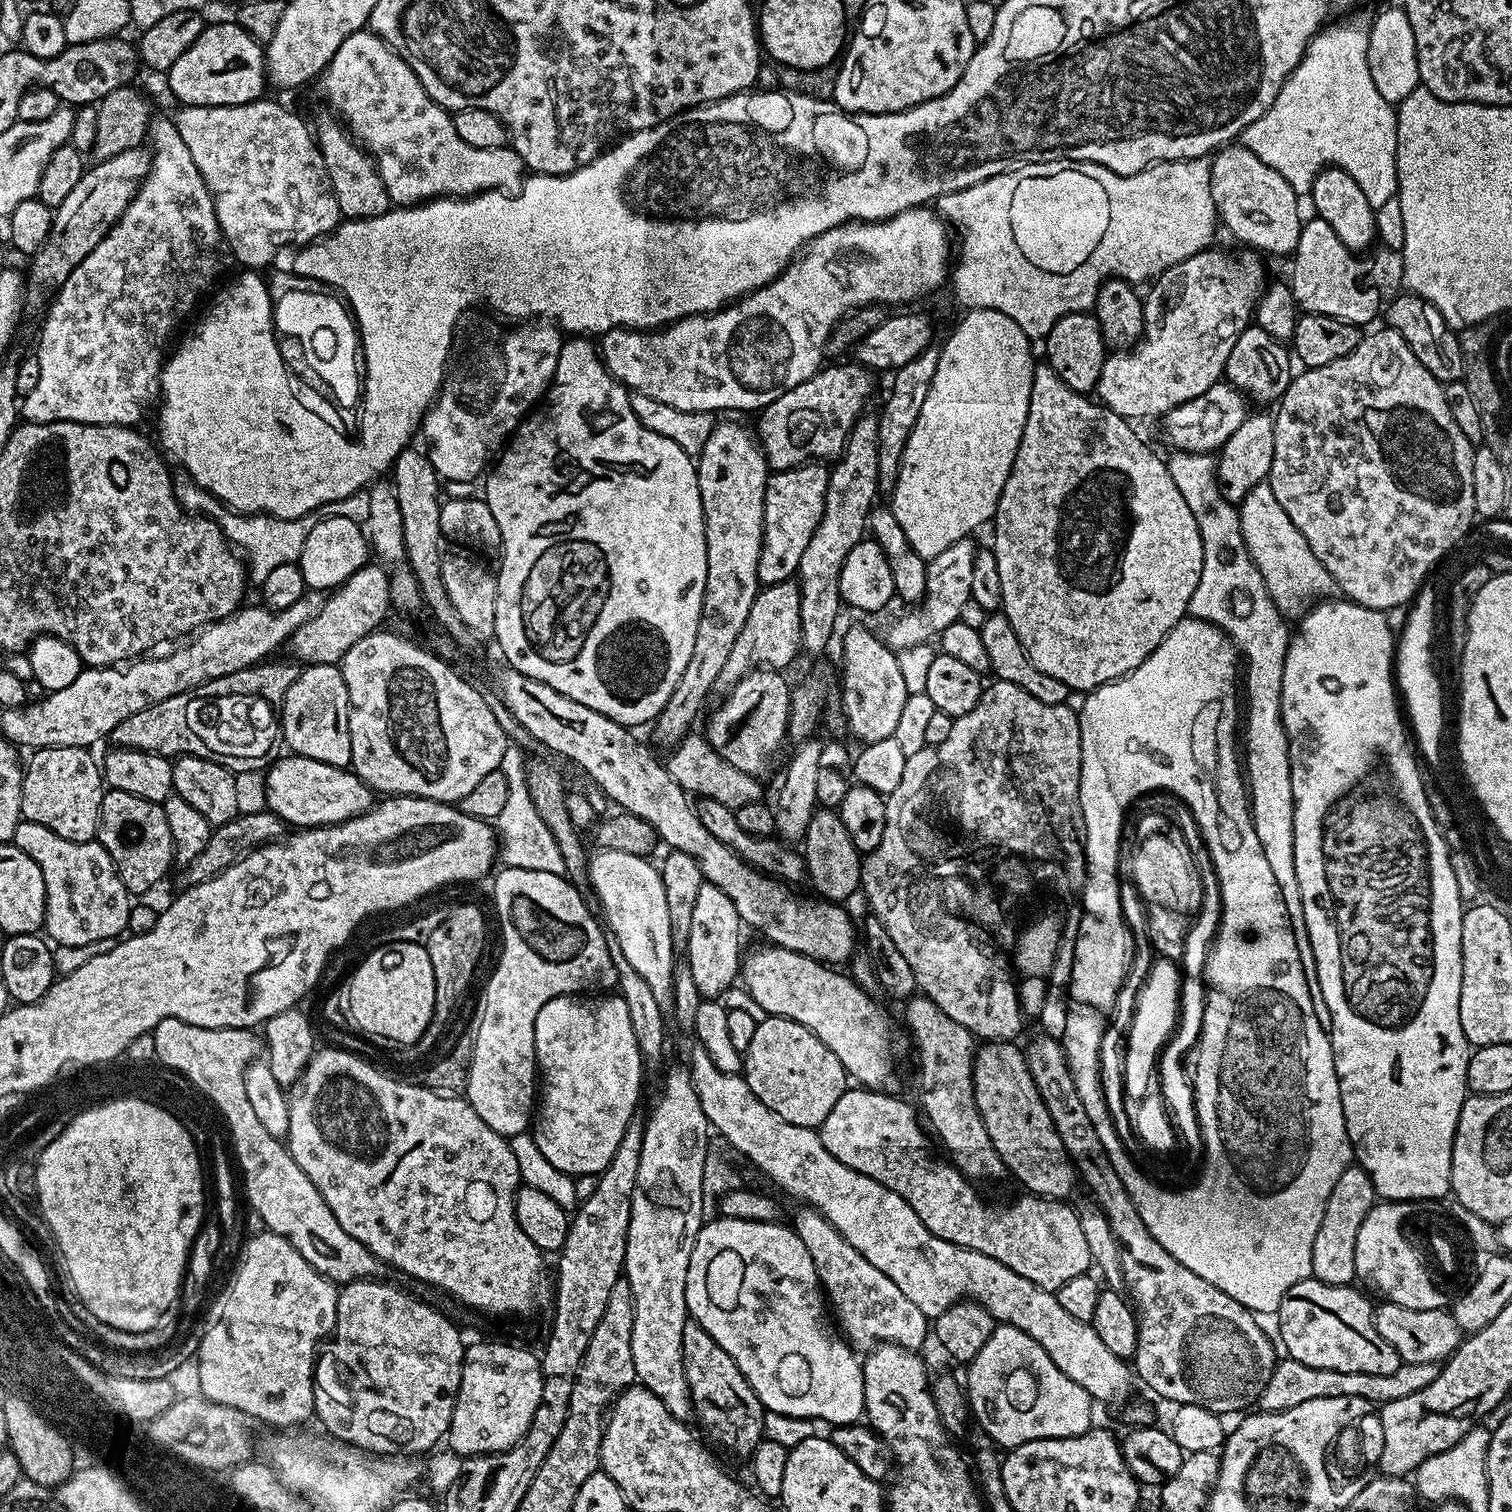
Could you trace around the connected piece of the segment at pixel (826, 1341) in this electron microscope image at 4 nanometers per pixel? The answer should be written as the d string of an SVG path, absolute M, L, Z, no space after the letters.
M723 1218L709 1219L701 1228L698 1238L694 1242L694 1254L690 1254L690 1270L686 1270L686 1306L688 1307L689 1317L695 1323L702 1326L702 1330L706 1330L706 1334L710 1334L710 1338L714 1338L714 1342L718 1342L718 1346L722 1346L722 1350L726 1350L726 1354L730 1354L730 1358L734 1358L734 1362L738 1366L738 1370L742 1370L742 1374L746 1378L746 1382L750 1382L750 1386L754 1390L754 1394L758 1394L758 1398L764 1403L765 1409L769 1413L777 1412L780 1416L793 1416L796 1420L825 1420L828 1426L838 1424L855 1424L864 1416L864 1365L861 1357L854 1351L853 1345L838 1331L837 1325L834 1323L833 1317L830 1315L829 1309L826 1307L826 1297L824 1289L820 1286L820 1279L814 1270L814 1258L810 1258L810 1250L806 1250L802 1246L802 1240L798 1238L796 1232L784 1222L750 1222L749 1220L726 1220Z

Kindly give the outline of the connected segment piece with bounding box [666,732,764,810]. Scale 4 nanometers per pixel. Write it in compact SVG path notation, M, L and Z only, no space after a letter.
M691 732L686 735L667 756L666 767L670 778L674 778L674 782L678 782L689 795L720 802L733 810L763 799L763 783L757 777L730 766L701 733L698 735L698 732Z

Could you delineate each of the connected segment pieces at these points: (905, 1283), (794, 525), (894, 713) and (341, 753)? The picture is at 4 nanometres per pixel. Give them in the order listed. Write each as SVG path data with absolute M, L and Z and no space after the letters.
M693 1046L689 1050L686 1067L689 1078L694 1082L698 1102L702 1102L702 1114L706 1114L709 1125L715 1131L717 1128L724 1135L725 1142L734 1151L741 1152L754 1167L761 1168L784 1191L797 1196L807 1207L821 1212L832 1223L834 1230L838 1230L838 1234L842 1234L842 1238L846 1238L846 1242L850 1242L850 1246L854 1246L854 1250L858 1250L858 1254L862 1254L862 1258L866 1258L870 1266L878 1266L878 1270L882 1270L882 1274L886 1274L886 1278L890 1278L890 1282L894 1282L894 1286L898 1286L898 1290L902 1290L902 1294L906 1294L906 1298L910 1298L910 1302L914 1302L914 1306L918 1306L924 1316L941 1316L947 1308L965 1298L980 1298L988 1288L986 1307L989 1314L1001 1325L1013 1324L1018 1330L1034 1338L1034 1342L1040 1344L1046 1354L1050 1354L1054 1366L1058 1366L1058 1370L1062 1370L1062 1374L1066 1374L1070 1382L1078 1382L1084 1392L1090 1393L1093 1401L1129 1399L1127 1396L1132 1390L1132 1380L1134 1384L1134 1372L1129 1361L1110 1354L1110 1349L1103 1344L1102 1338L1098 1338L1091 1324L1078 1322L1078 1318L1072 1317L1064 1309L1062 1302L1058 1302L1055 1292L1047 1292L1042 1290L1042 1286L1034 1286L1030 1278L1014 1274L1010 1266L1002 1266L1002 1262L994 1262L986 1258L986 1254L963 1248L954 1242L946 1242L930 1234L930 1230L922 1226L922 1218L918 1218L918 1214L910 1210L906 1198L894 1194L894 1190L882 1186L882 1182L874 1182L874 1178L858 1174L858 1170L850 1170L850 1166L842 1166L842 1162L838 1162L838 1158L834 1158L834 1154L830 1154L830 1150L822 1146L822 1138L817 1129L794 1126L794 1122L778 1118L774 1110L766 1107L753 1094L743 1075L718 1070L718 1066L714 1066L710 1054L706 1054L704 1048Z
M809 462L769 475L764 499L764 541L758 558L761 585L790 580L799 573L802 553L806 551L810 538L814 538L818 522L822 522L828 474L829 469L823 463Z
M852 625L842 638L842 702L853 736L865 745L895 735L908 696L897 653L866 627Z
M309 664L288 687L282 709L282 740L295 755L339 768L351 765L348 691L337 665Z

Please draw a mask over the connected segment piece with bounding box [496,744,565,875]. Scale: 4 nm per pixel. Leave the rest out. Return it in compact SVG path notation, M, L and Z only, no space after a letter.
M510 744L503 752L499 769L508 782L508 797L496 819L496 828L500 839L500 860L505 867L524 870L545 871L548 874L563 875L565 873L565 859L558 847L558 842L550 833L549 827L538 814L534 800L530 796L526 782L528 760L524 758L525 751Z

